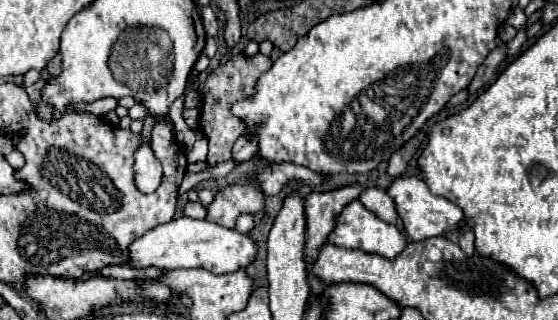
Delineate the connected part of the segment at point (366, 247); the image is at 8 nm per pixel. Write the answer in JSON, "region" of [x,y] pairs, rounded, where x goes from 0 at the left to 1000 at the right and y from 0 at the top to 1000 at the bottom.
{"region":[[[643,622],[629,628],[600,678],[600,716],[590,728],[586,753],[597,759],[597,766],[608,766],[608,772],[622,772],[622,778],[647,778],[647,784],[658,784],[658,791],[676,791],[676,797],[686,797],[694,809],[711,803],[729,766],[726,734],[708,703],[697,703],[697,697],[683,691],[672,666],[654,653],[654,641]]]}

